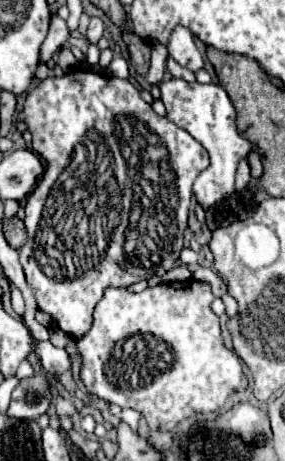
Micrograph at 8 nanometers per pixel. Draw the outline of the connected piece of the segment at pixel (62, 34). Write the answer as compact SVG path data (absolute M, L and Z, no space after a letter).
M53 16L51 26L49 26L49 34L47 34L47 38L45 38L43 46L41 46L41 60L47 62L53 56L53 52L67 42L67 38L69 38L67 22L63 18L59 18L59 16Z

